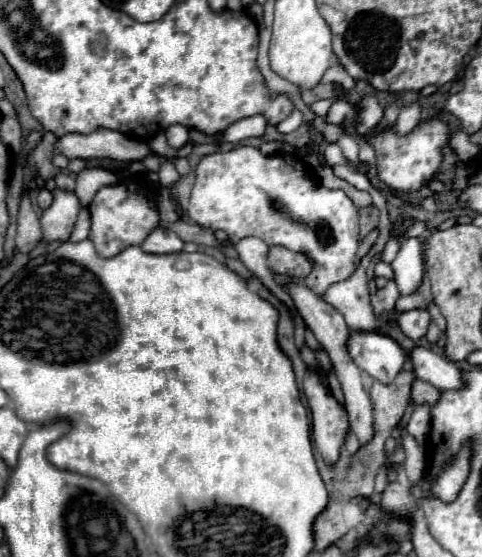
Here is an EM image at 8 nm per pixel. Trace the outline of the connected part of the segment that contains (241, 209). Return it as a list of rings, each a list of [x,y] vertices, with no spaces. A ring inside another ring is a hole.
[[[243,146],[243,148],[237,148],[237,150],[231,150],[231,152],[217,152],[217,154],[211,154],[211,156],[205,156],[199,166],[195,168],[195,186],[193,186],[193,192],[191,192],[191,200],[189,200],[189,208],[187,208],[187,214],[193,222],[197,222],[199,226],[203,228],[211,228],[211,230],[225,230],[231,244],[237,244],[241,238],[245,236],[257,236],[261,240],[265,240],[269,246],[285,246],[293,252],[301,252],[305,254],[311,262],[313,262],[313,272],[309,272],[309,276],[303,280],[307,288],[311,288],[317,296],[323,296],[325,290],[335,284],[335,282],[341,282],[341,280],[347,280],[355,270],[357,270],[357,244],[359,244],[359,224],[357,224],[357,206],[353,204],[353,200],[343,192],[343,190],[331,190],[331,188],[323,188],[317,180],[313,180],[307,172],[305,172],[305,166],[295,158],[295,156],[289,156],[289,154],[275,154],[275,156],[263,156],[257,148],[251,148],[251,146]]]

